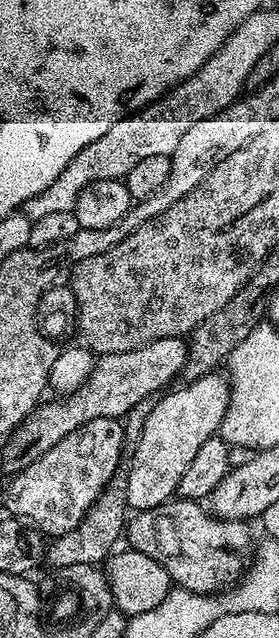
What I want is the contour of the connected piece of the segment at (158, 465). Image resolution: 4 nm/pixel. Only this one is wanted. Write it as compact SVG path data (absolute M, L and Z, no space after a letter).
M215 371L181 385L181 388L165 391L153 403L150 418L146 418L146 426L132 455L132 468L128 472L129 509L153 508L173 499L182 474L189 469L202 444L219 433L231 400L227 375Z

